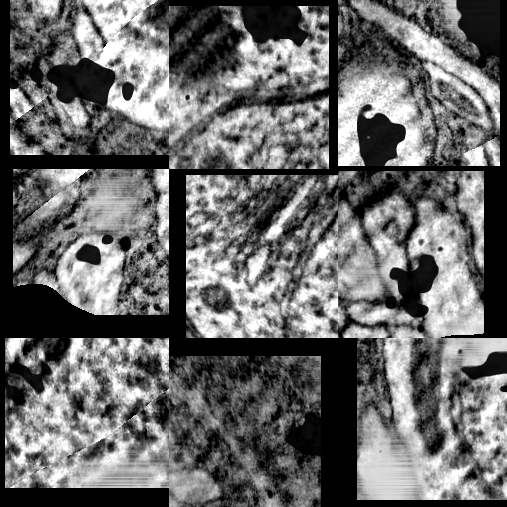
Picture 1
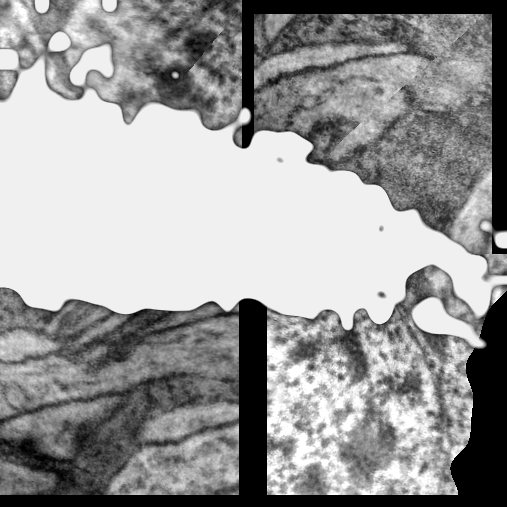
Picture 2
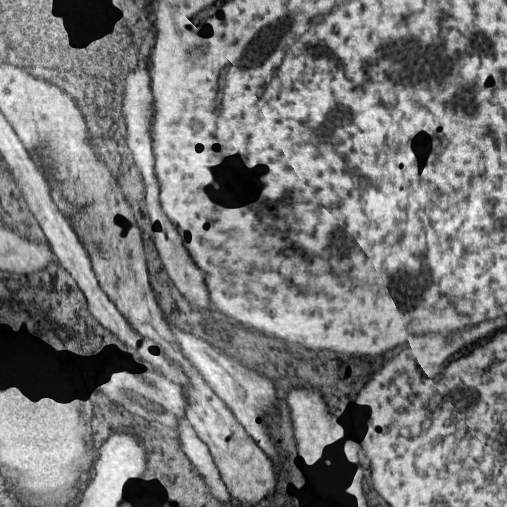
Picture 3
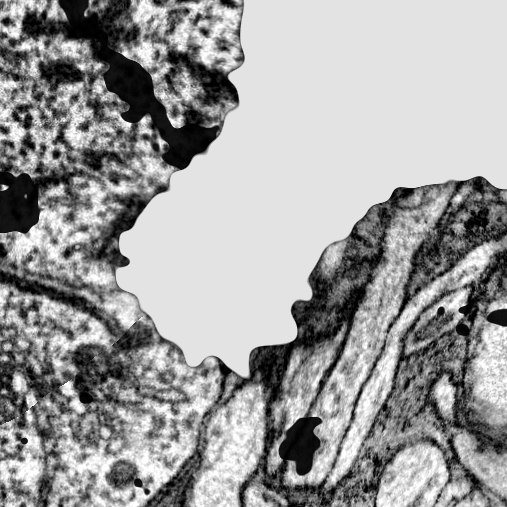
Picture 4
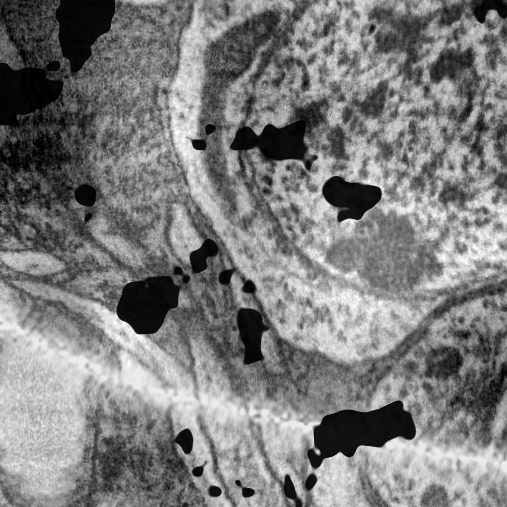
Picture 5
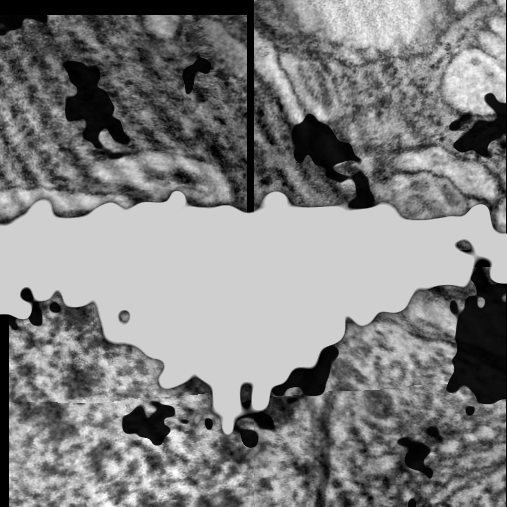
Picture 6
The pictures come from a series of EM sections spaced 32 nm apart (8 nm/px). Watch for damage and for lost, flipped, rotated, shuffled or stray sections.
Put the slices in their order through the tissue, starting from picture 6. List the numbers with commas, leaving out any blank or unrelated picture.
6, 1, 5, 4, 2, 3

